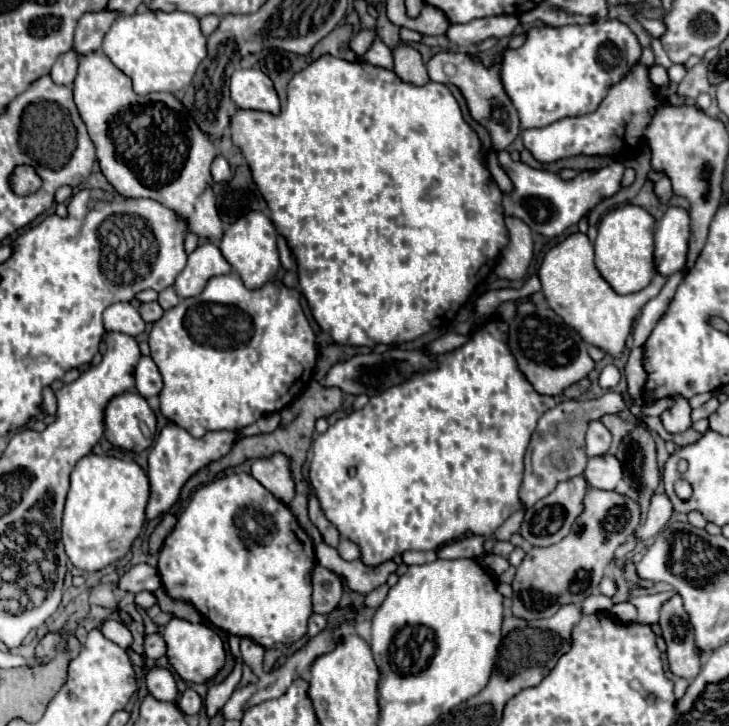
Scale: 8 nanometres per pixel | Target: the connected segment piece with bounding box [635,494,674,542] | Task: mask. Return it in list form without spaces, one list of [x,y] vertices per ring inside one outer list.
[[[654,494],[646,522],[642,522],[636,528],[636,537],[642,542],[642,540],[662,532],[662,526],[666,526],[672,512],[674,512],[674,508],[672,508],[672,502],[666,498],[666,494]]]

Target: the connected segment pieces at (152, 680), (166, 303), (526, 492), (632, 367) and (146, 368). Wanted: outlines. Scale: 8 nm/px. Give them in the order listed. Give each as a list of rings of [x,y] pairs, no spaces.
[[[152,668],[146,676],[148,692],[160,702],[174,702],[178,698],[178,688],[174,676],[164,668]]]
[[[166,288],[166,290],[162,290],[162,292],[160,292],[160,296],[158,296],[158,304],[160,304],[164,310],[168,310],[168,308],[176,306],[178,302],[180,302],[180,298],[176,296],[174,288]]]
[[[606,392],[600,398],[592,400],[564,400],[556,404],[552,410],[544,412],[544,416],[538,420],[538,426],[532,434],[528,452],[526,452],[526,472],[520,488],[520,498],[524,508],[534,506],[540,498],[550,494],[554,486],[562,480],[580,476],[586,468],[588,456],[584,452],[584,436],[588,430],[588,424],[592,420],[600,420],[608,414],[618,414],[628,406],[624,392]]]
[[[634,348],[630,358],[628,358],[628,366],[626,366],[626,378],[628,378],[628,394],[630,398],[638,398],[644,392],[644,386],[648,382],[648,372],[644,368],[644,348]]]
[[[142,356],[138,366],[136,366],[136,392],[144,398],[150,396],[158,396],[162,390],[162,376],[158,366],[154,364],[154,360],[150,356]]]

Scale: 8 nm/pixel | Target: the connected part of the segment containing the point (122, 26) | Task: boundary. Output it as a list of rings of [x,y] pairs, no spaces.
[[[140,8],[134,14],[122,14],[106,32],[102,48],[110,62],[134,82],[134,92],[140,96],[152,92],[176,92],[186,88],[202,58],[206,58],[206,38],[200,32],[200,22],[186,12],[162,12]]]

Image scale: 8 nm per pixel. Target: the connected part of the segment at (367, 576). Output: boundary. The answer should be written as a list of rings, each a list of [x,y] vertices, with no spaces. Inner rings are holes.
[[[316,534],[316,536],[310,536],[312,542],[314,542],[314,548],[318,552],[318,564],[326,566],[328,570],[332,570],[334,574],[338,574],[340,578],[346,580],[348,588],[358,592],[358,594],[368,594],[372,592],[374,588],[378,588],[380,584],[387,582],[390,574],[396,572],[398,566],[394,564],[394,561],[386,562],[386,564],[380,564],[374,568],[366,568],[362,564],[362,560],[354,560],[354,562],[346,562],[346,560],[334,560],[332,554],[326,554],[326,544],[322,542],[322,536]],[[324,556],[332,556],[330,560],[324,560]]]

